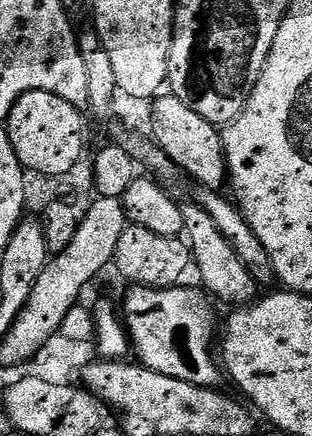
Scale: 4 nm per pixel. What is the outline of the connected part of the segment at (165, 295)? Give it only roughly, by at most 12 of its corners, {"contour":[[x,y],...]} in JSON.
{"contour":[[132,286],[124,325],[146,369],[217,387],[204,288]]}

